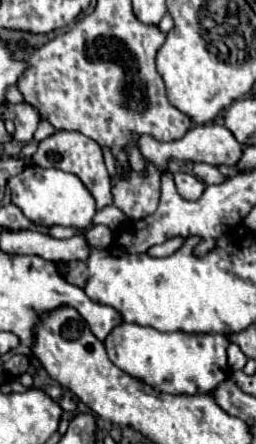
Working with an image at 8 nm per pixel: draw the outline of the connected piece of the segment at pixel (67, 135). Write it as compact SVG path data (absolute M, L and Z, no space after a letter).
M59 130L59 132L51 134L49 138L41 140L37 152L33 154L33 162L37 166L41 166L41 168L59 168L63 172L71 172L71 174L79 176L79 180L85 184L85 188L97 200L97 208L105 208L105 206L113 204L111 178L109 178L107 168L105 168L105 162L103 162L103 150L101 150L101 146L97 142L89 140L81 132Z

